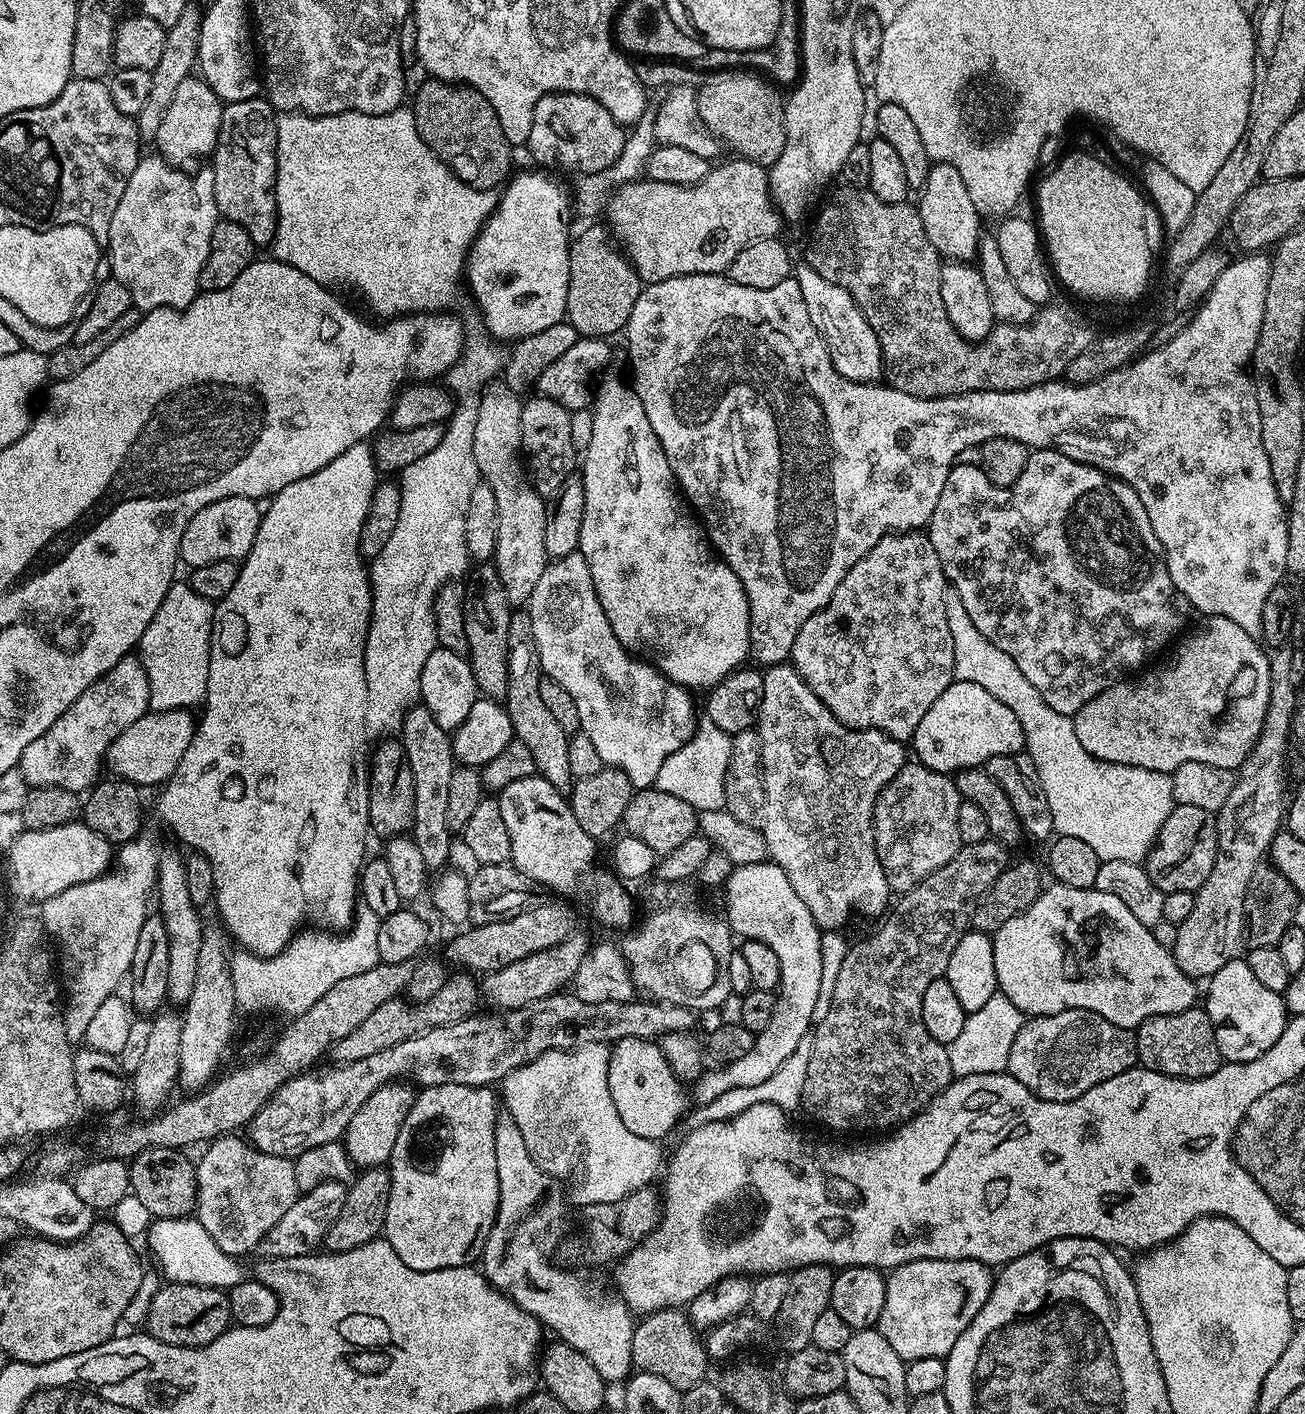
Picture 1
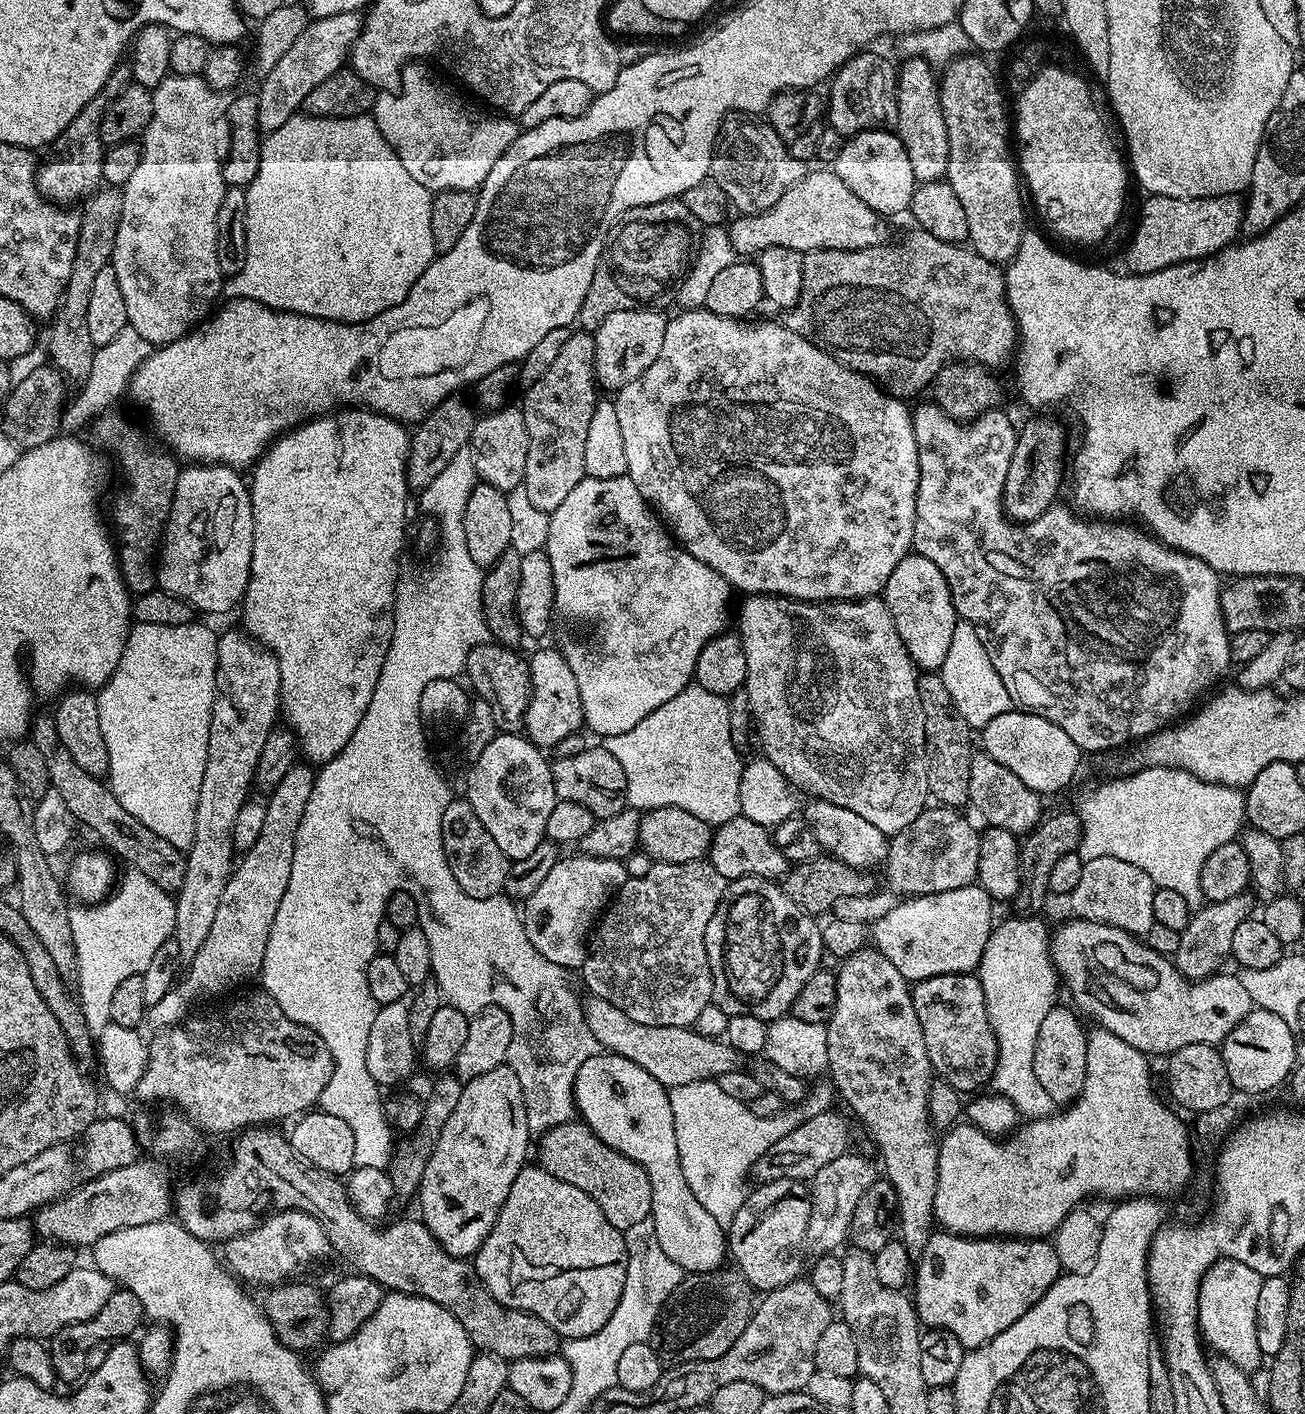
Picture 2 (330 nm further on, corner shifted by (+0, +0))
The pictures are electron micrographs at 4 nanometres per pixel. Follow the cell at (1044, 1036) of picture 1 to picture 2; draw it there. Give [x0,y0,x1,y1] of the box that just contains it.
[1033,1006,1088,1106]

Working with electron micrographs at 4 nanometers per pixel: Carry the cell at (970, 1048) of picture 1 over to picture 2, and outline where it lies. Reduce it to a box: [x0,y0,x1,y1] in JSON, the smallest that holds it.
[978,915,1060,1119]

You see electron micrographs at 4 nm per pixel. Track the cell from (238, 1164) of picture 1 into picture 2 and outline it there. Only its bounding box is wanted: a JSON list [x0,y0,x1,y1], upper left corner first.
[222,1208,329,1286]

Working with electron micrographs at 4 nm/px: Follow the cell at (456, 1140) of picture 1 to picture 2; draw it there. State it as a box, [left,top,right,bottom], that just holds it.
[418,1063,530,1257]

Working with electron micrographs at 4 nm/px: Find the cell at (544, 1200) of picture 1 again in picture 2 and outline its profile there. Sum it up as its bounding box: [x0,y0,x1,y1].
[474,1166,626,1338]

